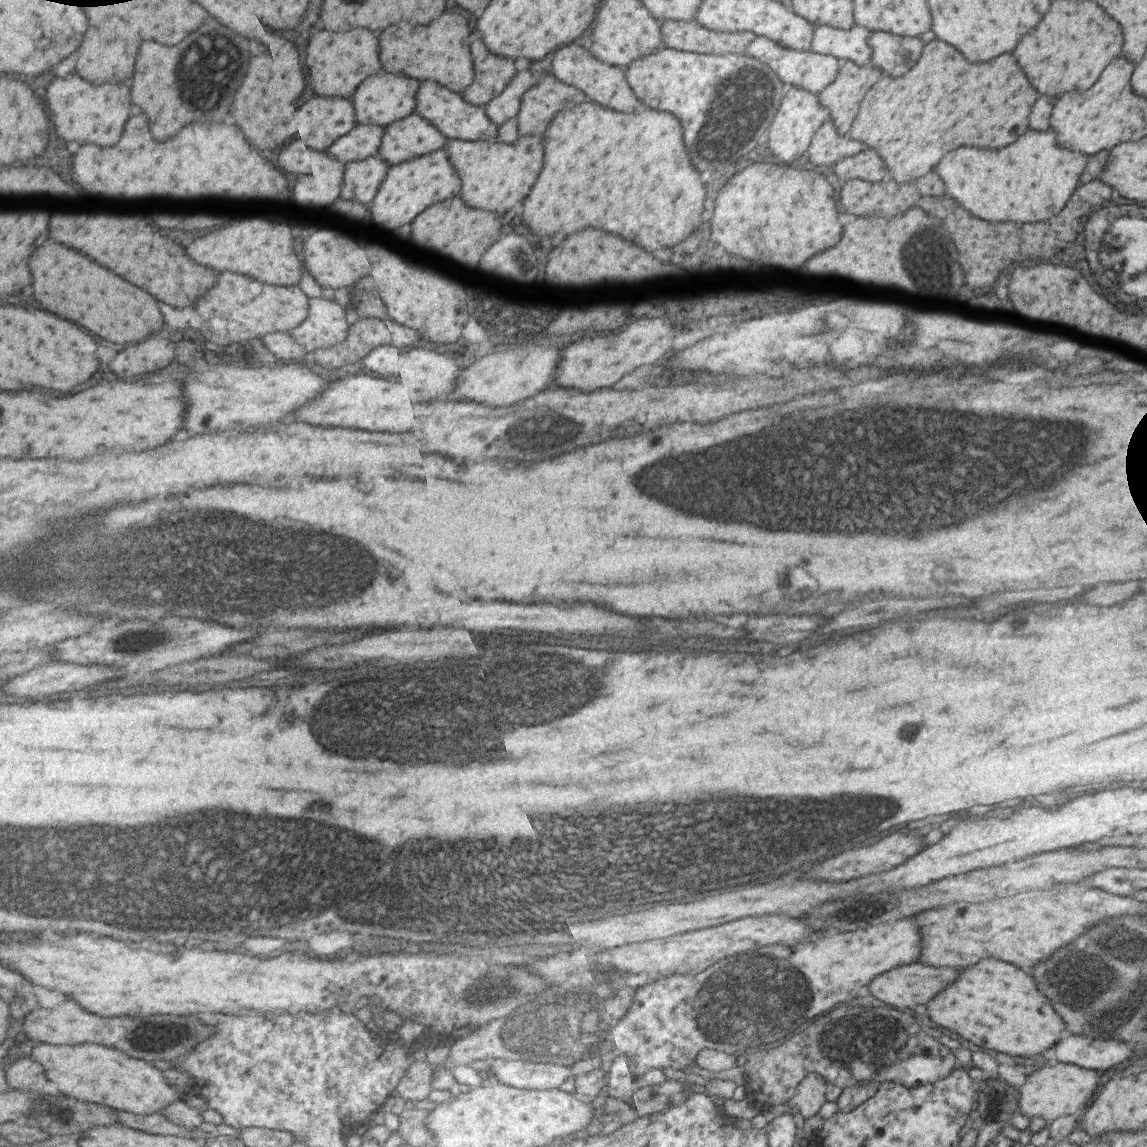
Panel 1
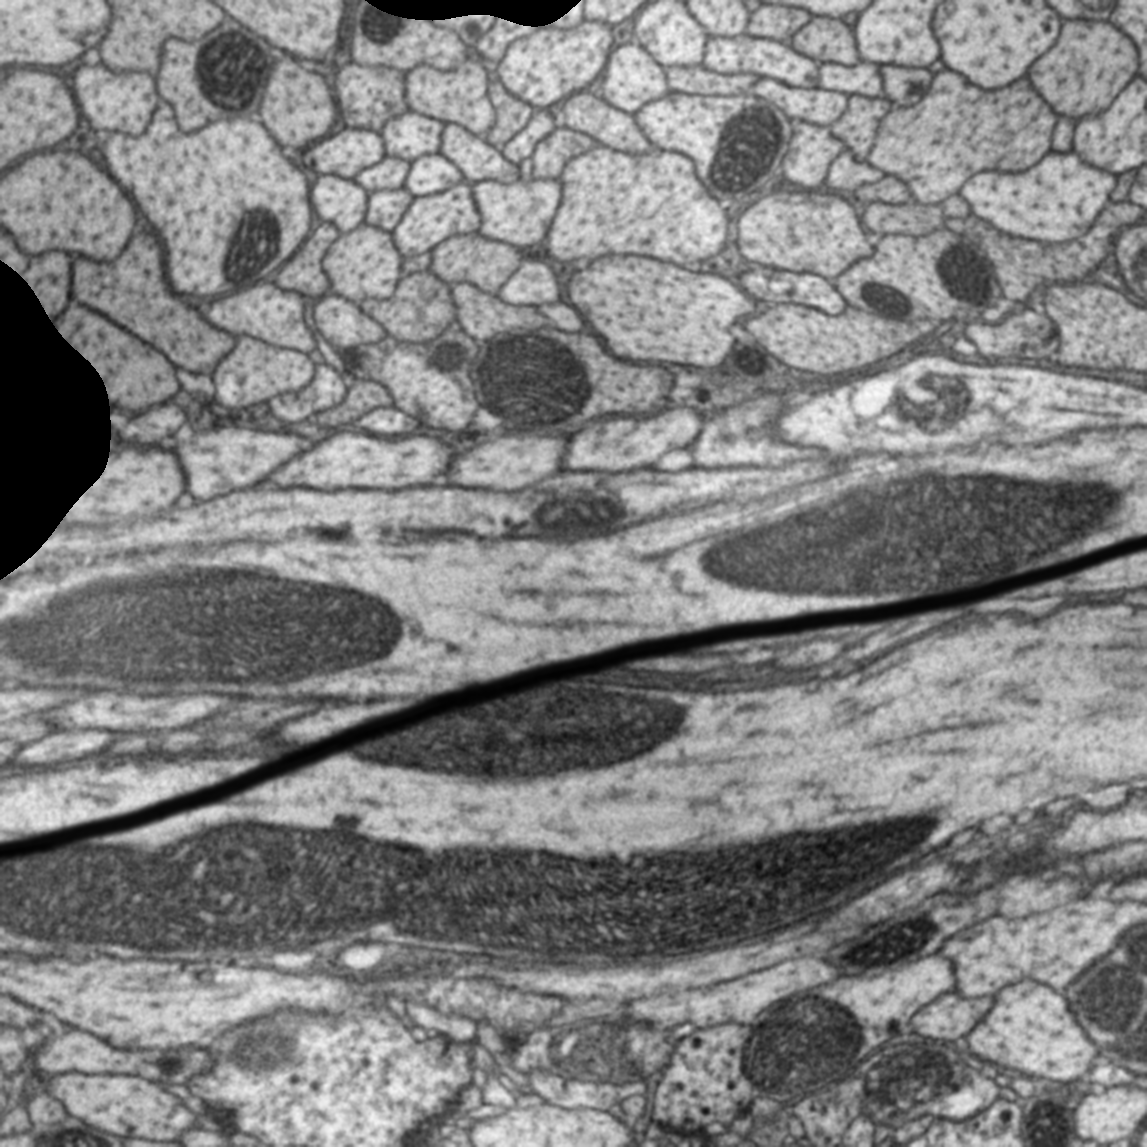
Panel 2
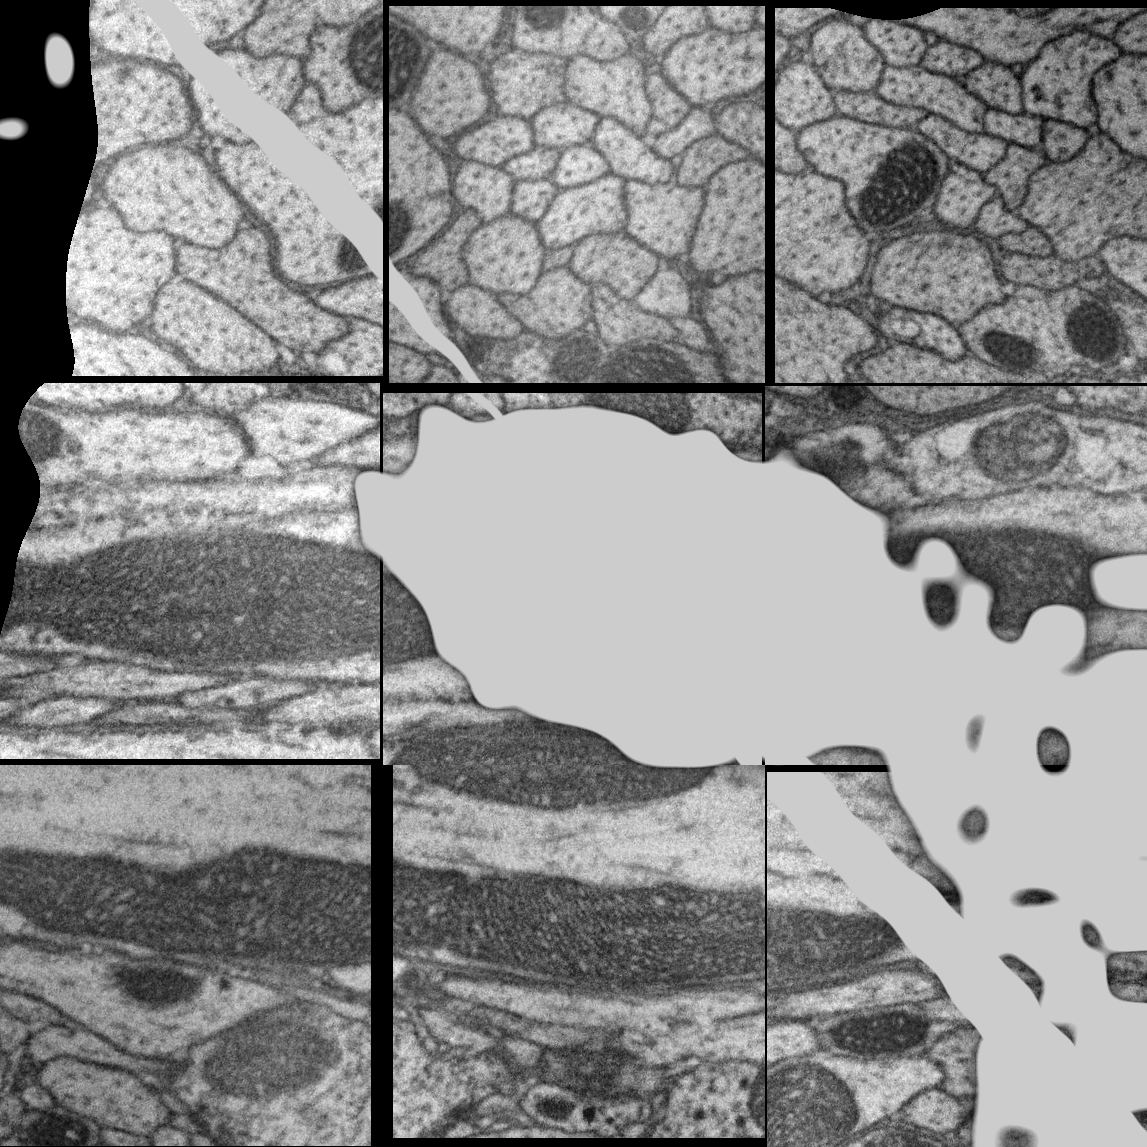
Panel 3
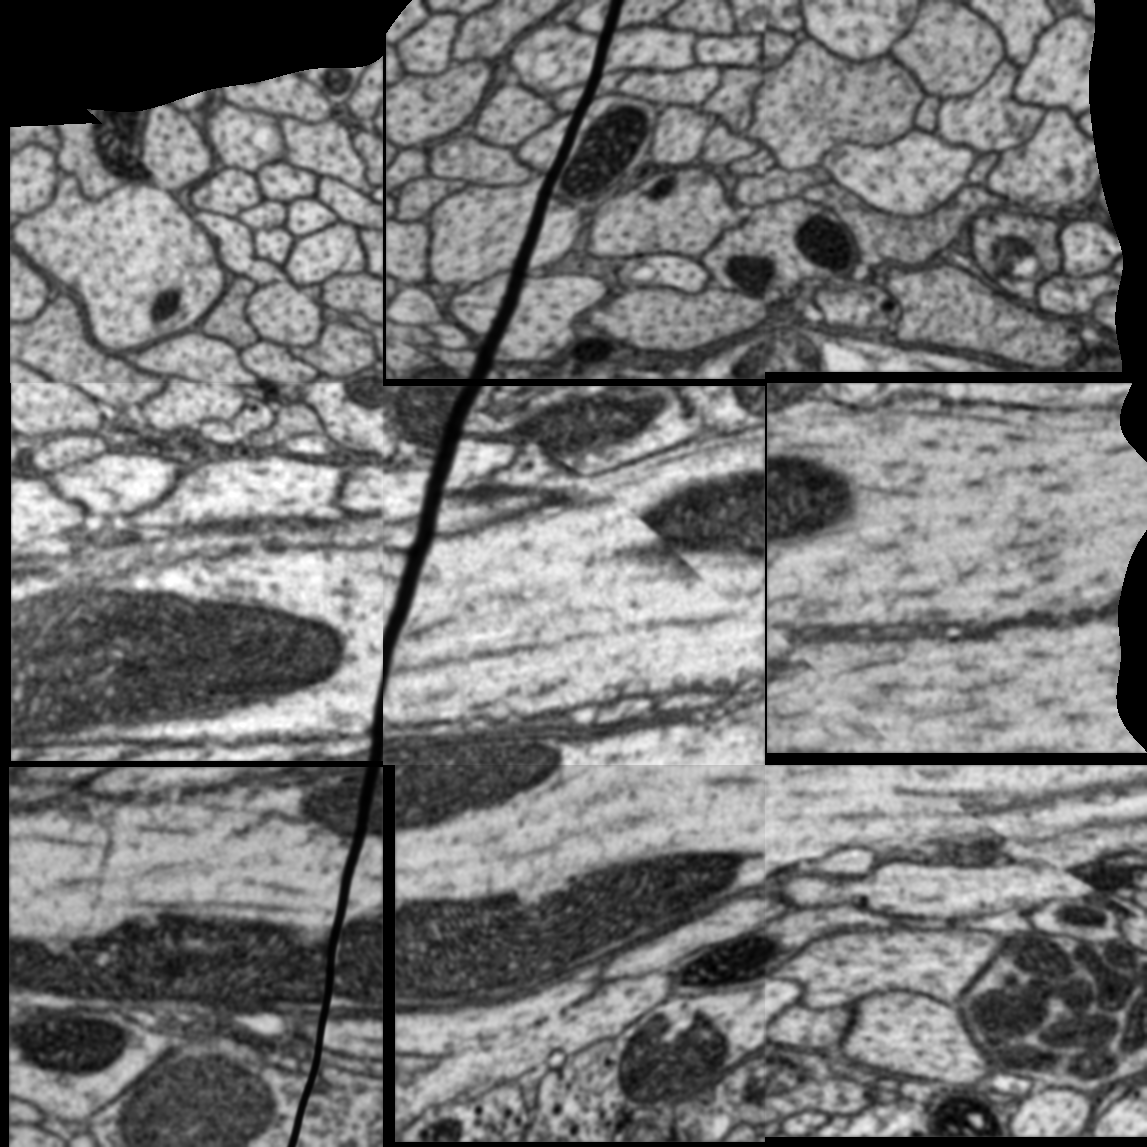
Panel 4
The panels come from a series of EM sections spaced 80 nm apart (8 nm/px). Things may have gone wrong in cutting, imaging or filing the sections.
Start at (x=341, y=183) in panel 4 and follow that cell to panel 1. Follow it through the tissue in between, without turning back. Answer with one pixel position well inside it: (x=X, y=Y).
(x=458, y=120)

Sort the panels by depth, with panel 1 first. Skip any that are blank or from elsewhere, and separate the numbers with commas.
1, 2, 3, 4

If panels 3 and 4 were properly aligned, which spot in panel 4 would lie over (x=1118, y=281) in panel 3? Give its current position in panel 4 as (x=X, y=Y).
(x=840, y=189)

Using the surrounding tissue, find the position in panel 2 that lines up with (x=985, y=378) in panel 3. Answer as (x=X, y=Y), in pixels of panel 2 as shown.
(x=874, y=330)

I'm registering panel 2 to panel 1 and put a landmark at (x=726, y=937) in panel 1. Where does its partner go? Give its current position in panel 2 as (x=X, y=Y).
(x=777, y=983)

